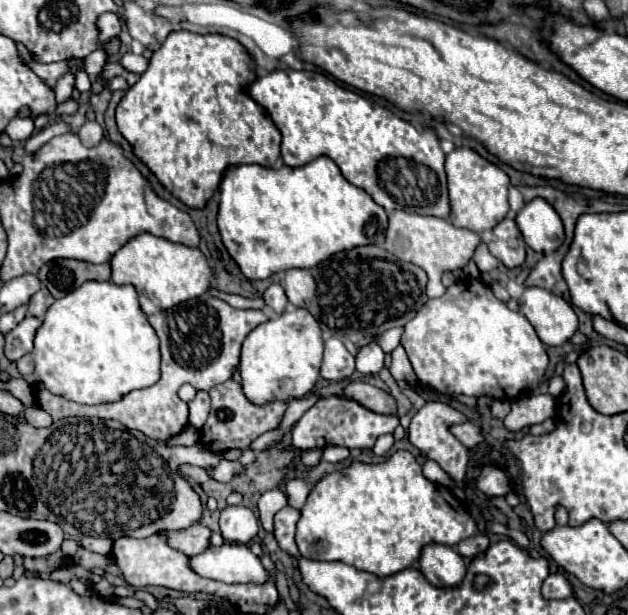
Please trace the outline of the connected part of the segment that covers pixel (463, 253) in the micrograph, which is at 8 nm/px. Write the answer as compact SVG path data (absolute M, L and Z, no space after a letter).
M395 211L389 215L389 227L387 227L387 241L385 249L399 257L401 261L413 263L421 269L427 271L429 275L429 285L427 285L427 295L431 299L441 297L445 293L445 287L441 283L443 273L463 269L471 259L481 243L481 235L469 231L469 229L459 229L453 227L447 219L439 217L423 217L417 213L405 213L405 211Z

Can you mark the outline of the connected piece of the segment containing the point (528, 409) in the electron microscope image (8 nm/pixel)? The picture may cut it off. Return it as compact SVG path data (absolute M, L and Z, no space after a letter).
M525 395L511 403L511 413L503 419L505 429L519 433L525 427L539 425L555 415L555 397L551 395Z

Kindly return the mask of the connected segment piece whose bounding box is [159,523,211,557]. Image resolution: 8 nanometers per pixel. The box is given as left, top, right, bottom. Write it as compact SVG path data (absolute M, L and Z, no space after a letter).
M195 523L195 525L187 527L187 529L159 531L159 533L163 533L163 537L167 537L167 543L173 549L179 549L181 553L187 553L191 557L191 555L203 553L209 547L211 529L205 527L205 525L201 525L201 523Z

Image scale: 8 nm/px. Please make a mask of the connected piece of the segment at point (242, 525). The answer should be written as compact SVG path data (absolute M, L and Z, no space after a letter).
M237 505L237 507L225 507L221 511L221 535L227 543L239 543L249 545L257 533L259 533L259 521L253 515L251 509Z

